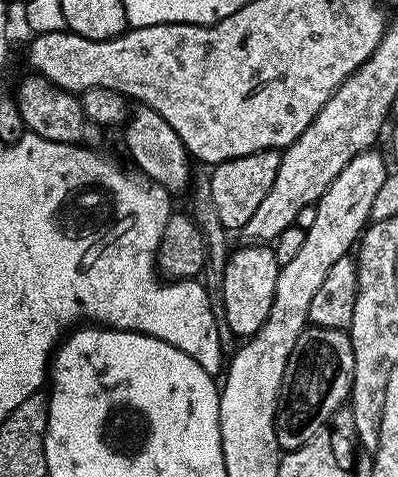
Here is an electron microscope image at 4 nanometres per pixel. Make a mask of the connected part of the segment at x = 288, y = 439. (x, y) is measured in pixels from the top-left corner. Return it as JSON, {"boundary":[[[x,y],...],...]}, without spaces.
{"boundary":[[[308,326],[297,337],[285,365],[279,396],[275,402],[275,432],[280,448],[300,447],[314,439],[333,412],[348,402],[353,381],[353,345],[347,331]]]}

